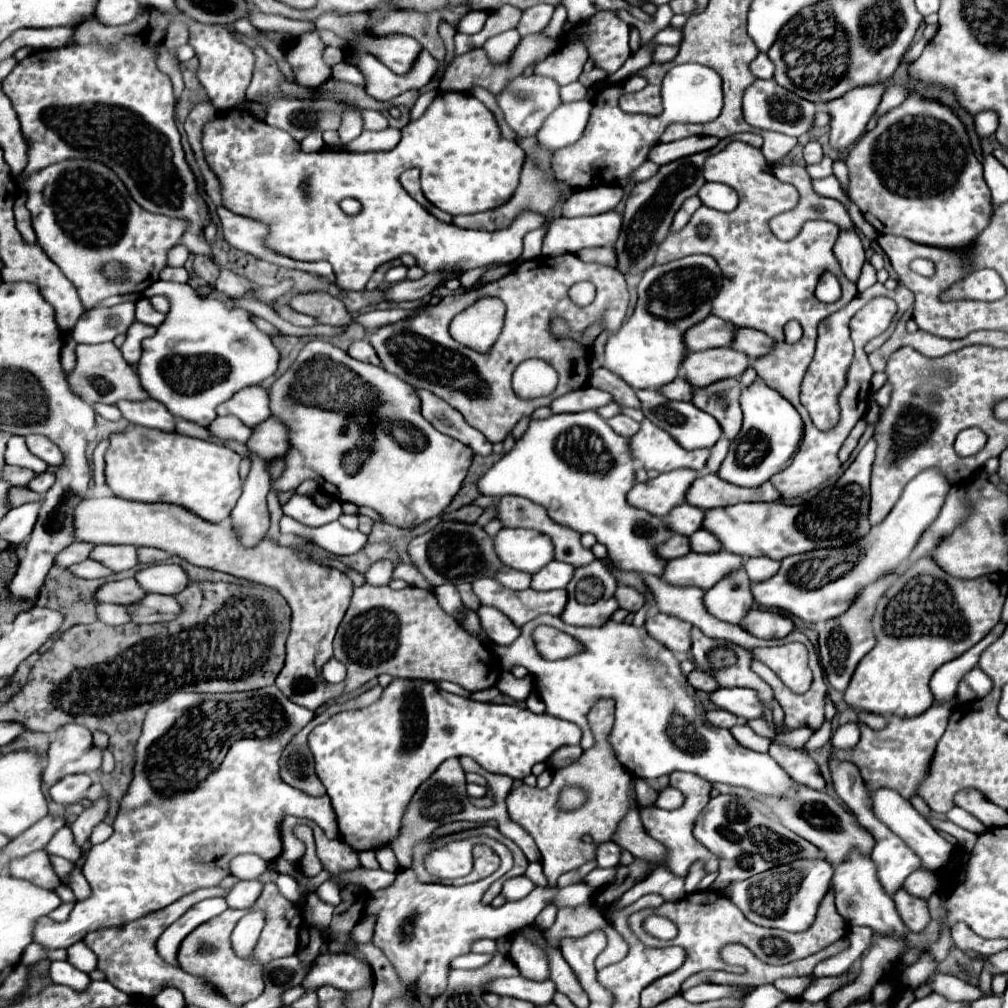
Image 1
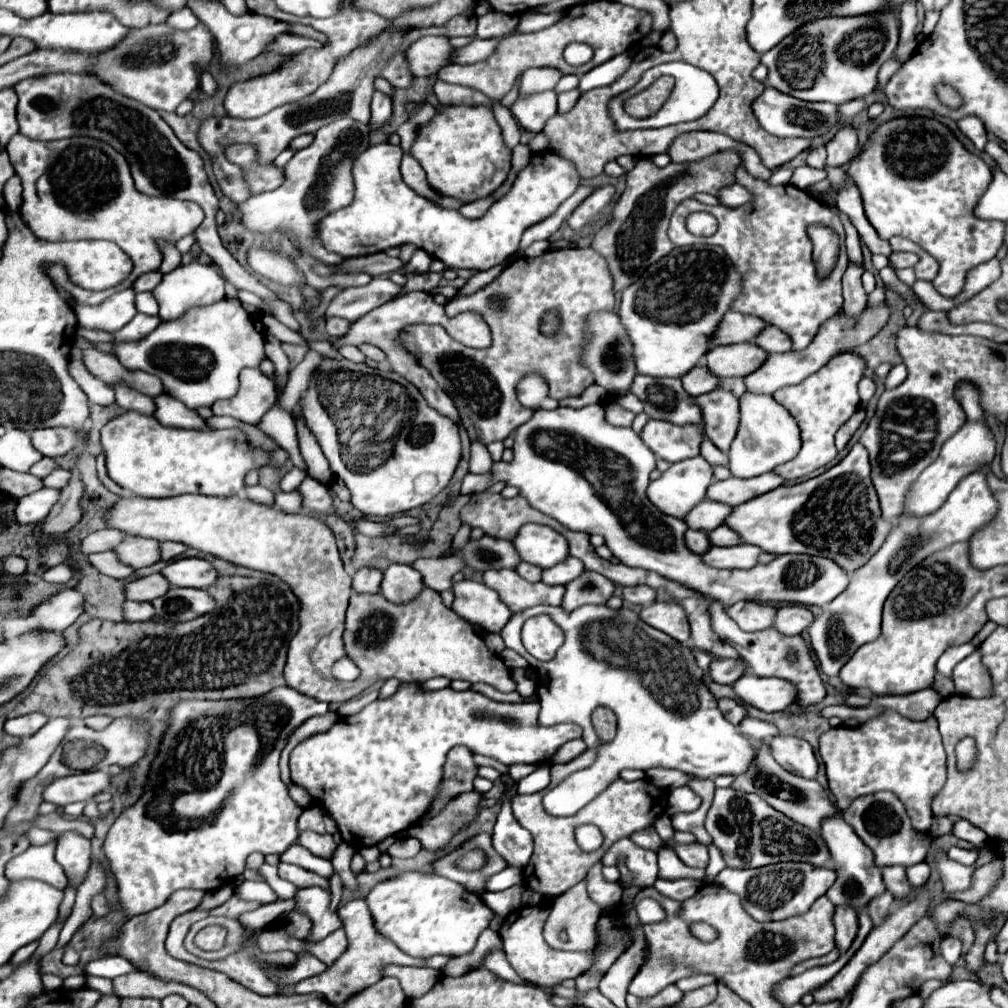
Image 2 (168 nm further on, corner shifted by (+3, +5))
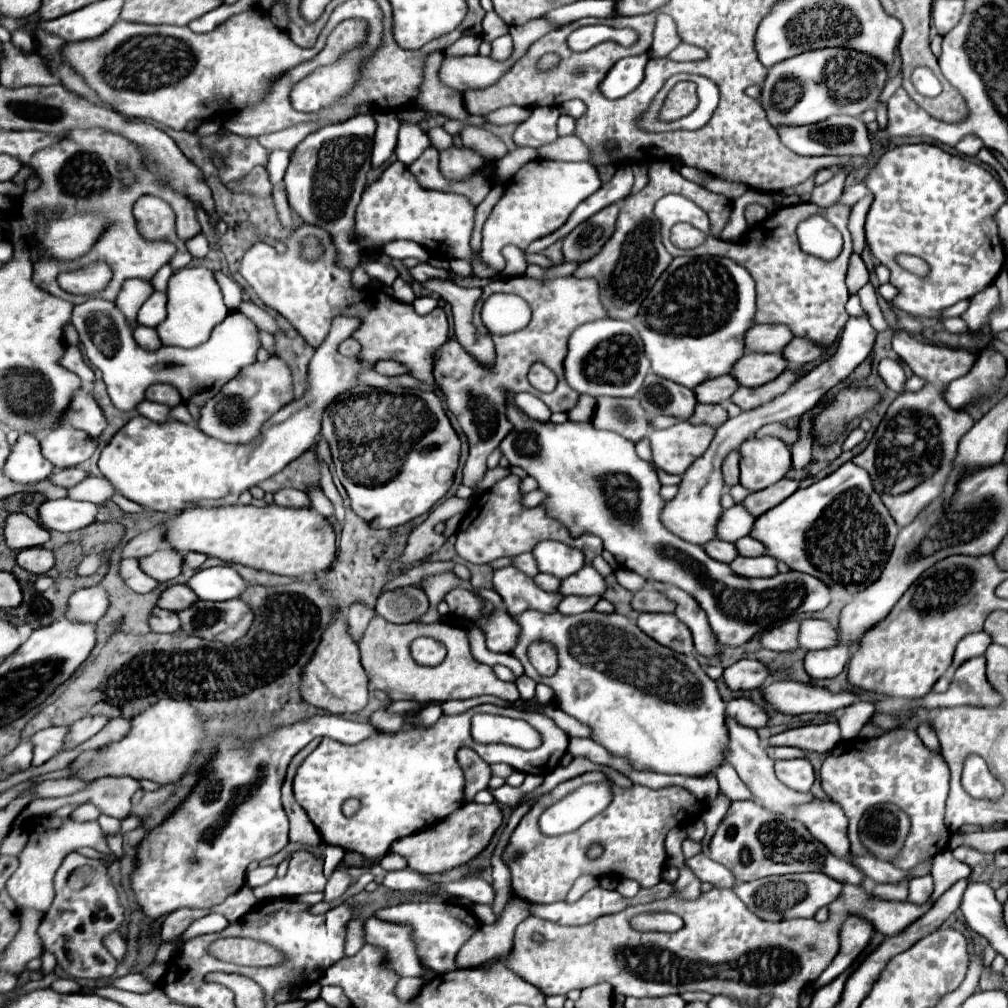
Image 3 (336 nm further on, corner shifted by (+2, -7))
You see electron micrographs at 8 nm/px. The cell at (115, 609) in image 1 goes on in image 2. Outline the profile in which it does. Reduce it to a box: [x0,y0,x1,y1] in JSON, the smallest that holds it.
[123,602,153,622]

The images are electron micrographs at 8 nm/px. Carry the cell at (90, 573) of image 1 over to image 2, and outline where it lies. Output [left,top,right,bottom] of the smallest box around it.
[87,552,133,578]

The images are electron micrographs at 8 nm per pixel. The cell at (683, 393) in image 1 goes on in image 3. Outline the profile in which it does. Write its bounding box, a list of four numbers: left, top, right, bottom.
[694,374,740,404]

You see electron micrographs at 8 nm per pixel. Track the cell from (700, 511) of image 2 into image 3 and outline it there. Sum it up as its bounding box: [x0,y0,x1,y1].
[718,504,756,542]

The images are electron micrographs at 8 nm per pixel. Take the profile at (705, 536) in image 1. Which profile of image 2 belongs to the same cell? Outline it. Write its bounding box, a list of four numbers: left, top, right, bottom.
[707,524,741,546]

